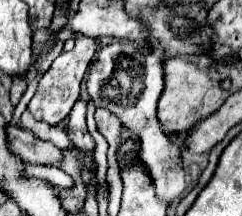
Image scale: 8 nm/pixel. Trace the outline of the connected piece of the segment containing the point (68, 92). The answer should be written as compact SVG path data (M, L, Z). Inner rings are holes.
M75 35L75 47L71 51L63 51L55 61L53 65L49 67L47 73L43 73L41 81L39 81L39 87L37 87L37 93L33 95L33 99L29 101L27 105L27 111L37 119L37 121L45 121L49 125L57 125L63 117L69 115L75 99L79 97L79 87L81 87L81 81L83 81L83 75L91 63L91 59L95 57L95 51L97 51L97 43L95 39L91 37L85 37L85 35Z

